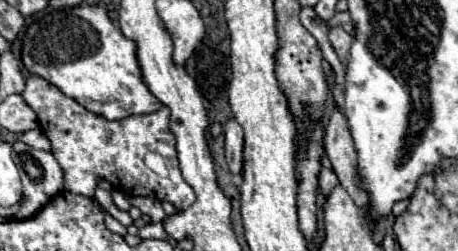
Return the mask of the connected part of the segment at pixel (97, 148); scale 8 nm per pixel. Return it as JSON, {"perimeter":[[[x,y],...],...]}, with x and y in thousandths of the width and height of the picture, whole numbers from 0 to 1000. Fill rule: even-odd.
{"perimeter":[[[66,299],[48,371],[52,402],[83,458],[92,530],[114,570],[114,610],[140,681],[140,761],[205,785],[205,753],[218,713],[245,745],[262,745],[279,785],[332,785],[341,801],[371,801],[389,841],[415,825],[428,801],[419,745],[402,721],[389,625],[380,530],[371,530],[371,434],[354,426],[341,450],[288,458],[262,482],[236,482],[201,442],[188,442],[170,402],[144,386],[122,339],[109,339],[83,299]],[[319,610],[341,610],[345,673],[314,657]]]}

